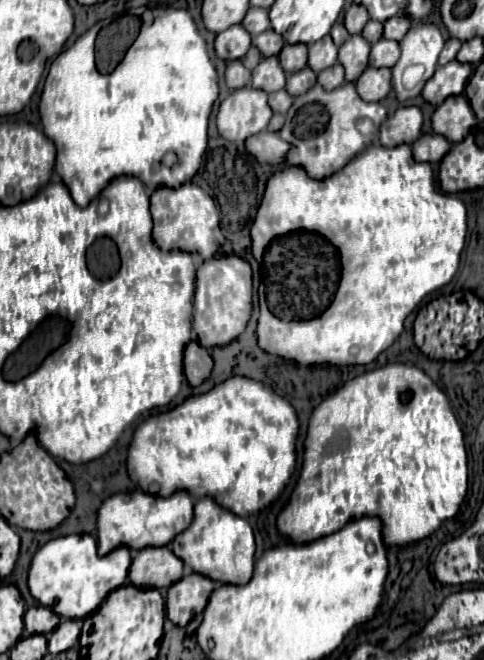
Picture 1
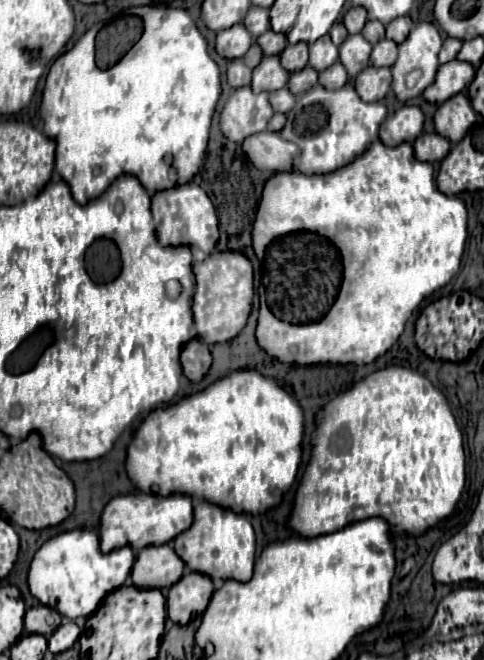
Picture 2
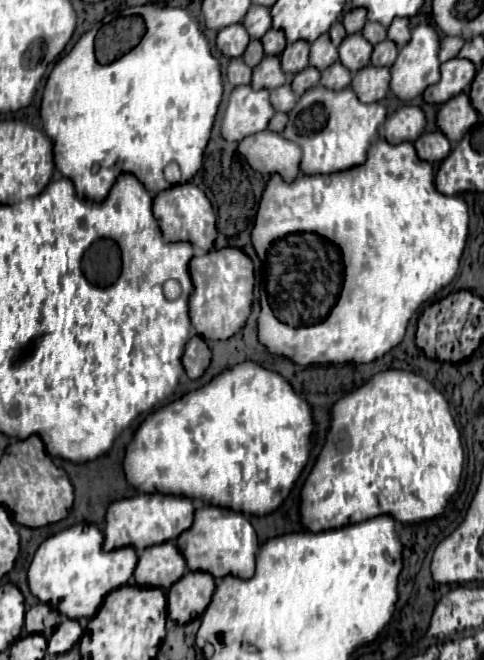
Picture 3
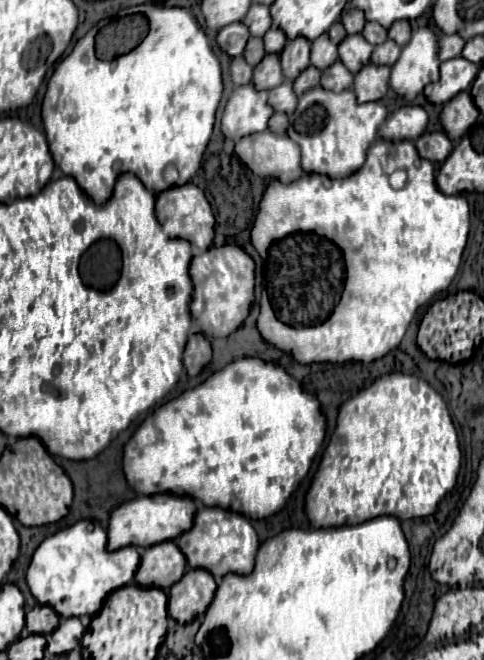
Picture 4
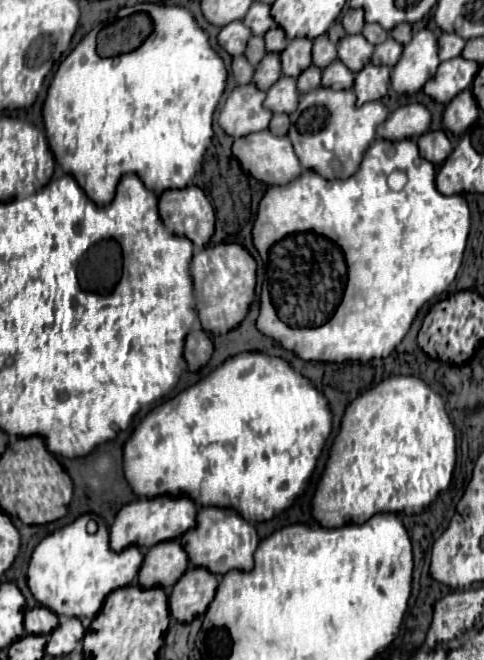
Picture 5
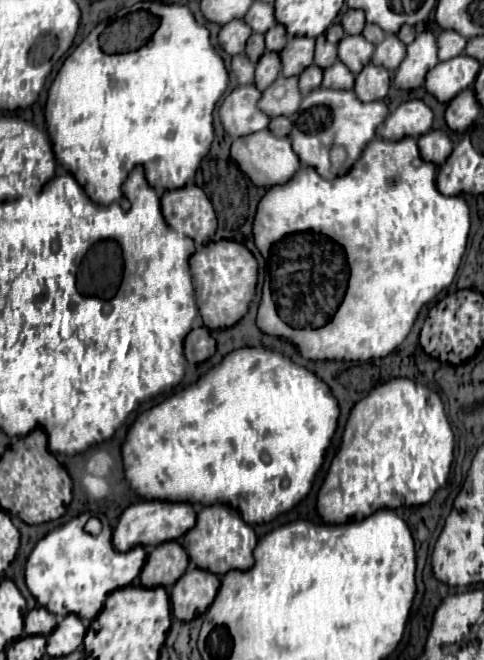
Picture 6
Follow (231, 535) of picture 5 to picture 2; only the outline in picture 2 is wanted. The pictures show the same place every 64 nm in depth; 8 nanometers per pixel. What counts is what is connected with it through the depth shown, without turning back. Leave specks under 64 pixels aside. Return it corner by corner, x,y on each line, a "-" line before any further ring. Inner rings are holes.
204,500
194,508
194,524
174,538
174,552
192,572
202,572
212,580
248,582
254,568
256,538
252,524
244,516

